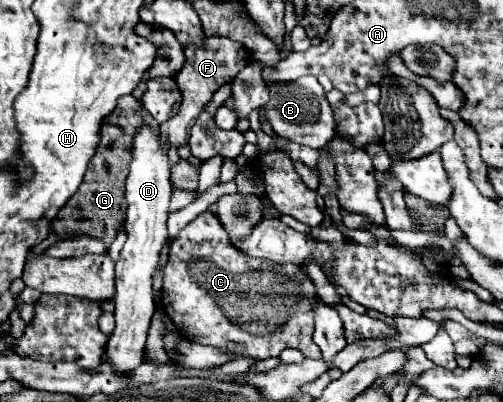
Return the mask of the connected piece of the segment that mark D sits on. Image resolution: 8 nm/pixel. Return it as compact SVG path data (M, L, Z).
M143 123L137 127L131 143L131 165L127 177L127 243L117 261L115 277L115 317L117 327L107 343L109 361L119 373L131 373L143 361L145 339L149 321L155 313L153 303L153 271L159 265L159 253L167 241L167 217L169 217L169 199L171 199L171 181L169 181L169 157L163 135Z

